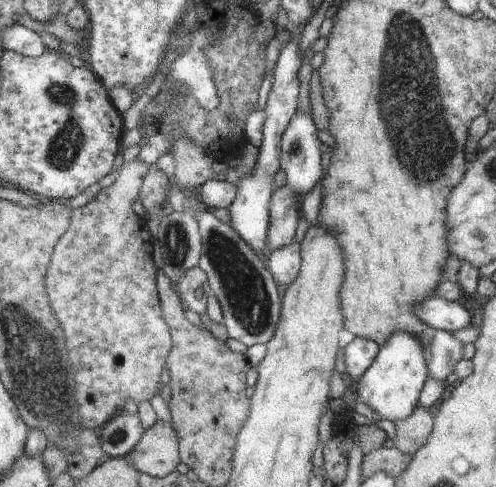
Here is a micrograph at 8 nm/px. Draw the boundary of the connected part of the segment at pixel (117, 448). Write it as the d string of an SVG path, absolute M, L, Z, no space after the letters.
M124 411L103 426L100 438L104 450L111 457L128 457L128 455L140 444L146 434L146 426L142 424L140 412Z

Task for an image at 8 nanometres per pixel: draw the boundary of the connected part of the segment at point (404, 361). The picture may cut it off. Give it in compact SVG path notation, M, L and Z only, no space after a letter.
M394 332L388 342L379 348L374 364L354 381L356 400L370 407L380 420L400 422L412 416L416 410L422 387L428 378L424 348L416 336L406 332Z

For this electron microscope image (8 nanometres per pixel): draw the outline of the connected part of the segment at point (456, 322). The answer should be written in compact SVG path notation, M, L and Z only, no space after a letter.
M432 296L414 304L412 310L414 316L420 318L431 330L440 329L453 333L472 326L472 316L462 302Z

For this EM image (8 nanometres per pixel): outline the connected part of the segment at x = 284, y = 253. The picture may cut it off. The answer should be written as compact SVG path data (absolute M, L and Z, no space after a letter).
M292 242L268 255L268 272L278 286L288 286L296 280L301 267L301 244Z

